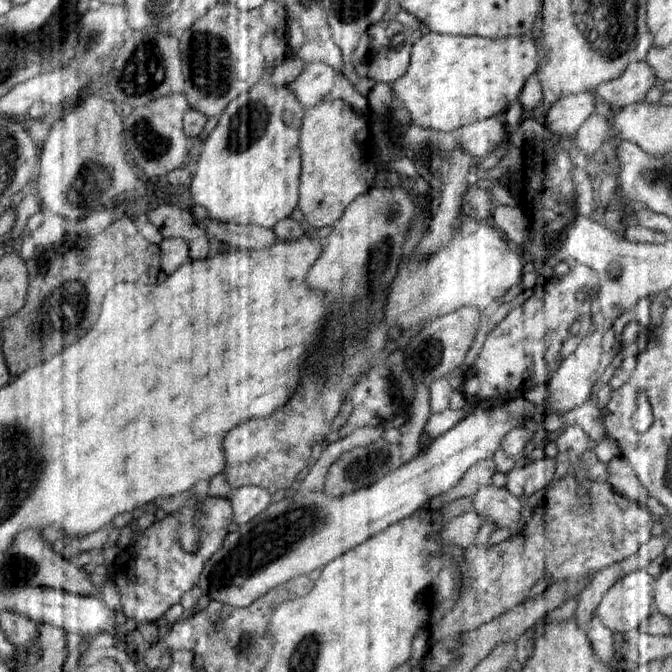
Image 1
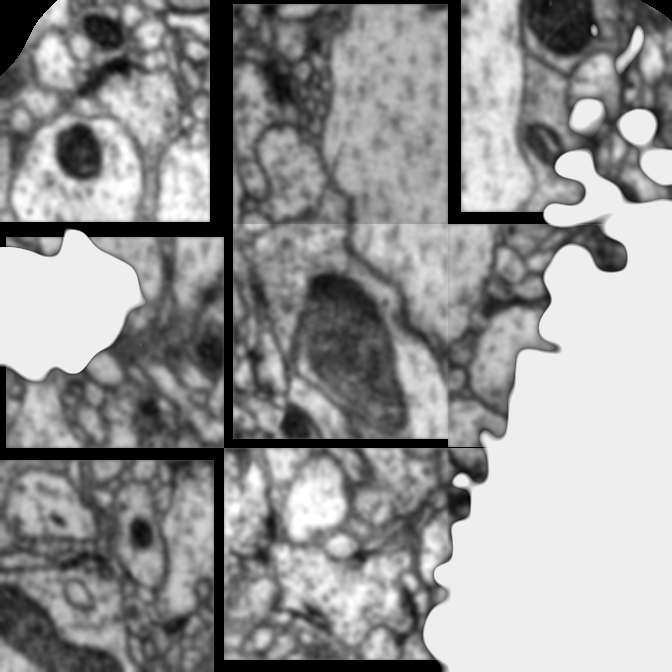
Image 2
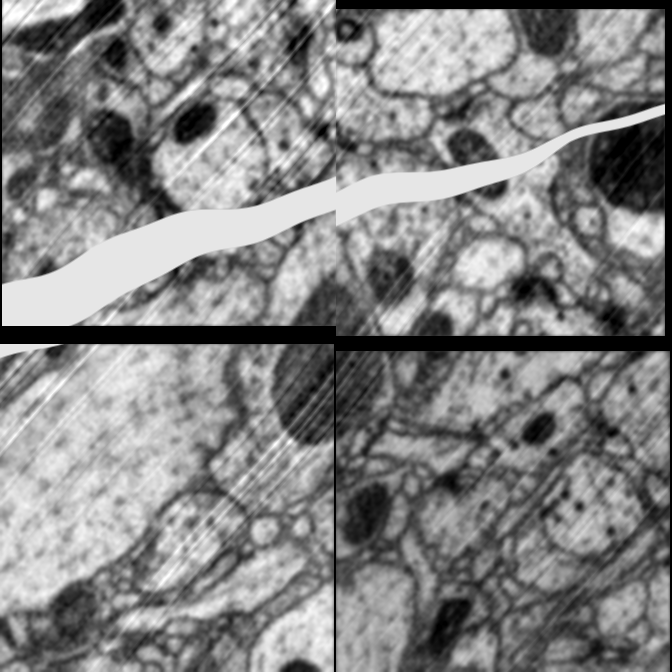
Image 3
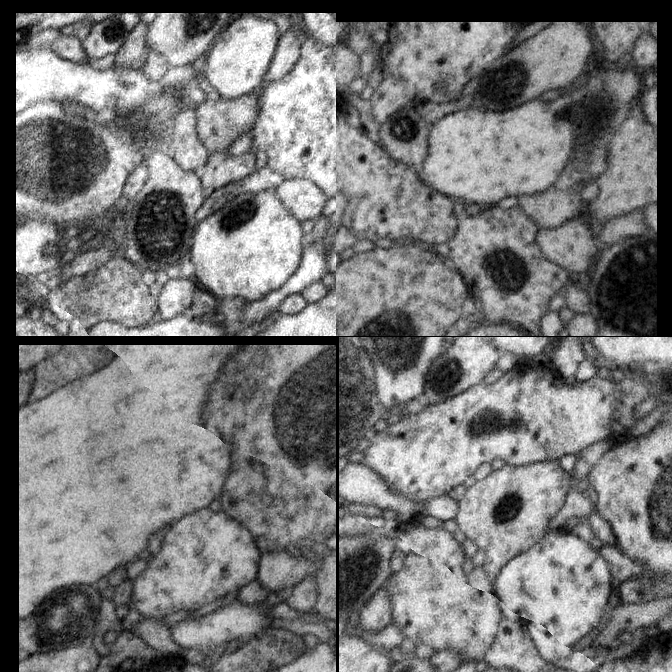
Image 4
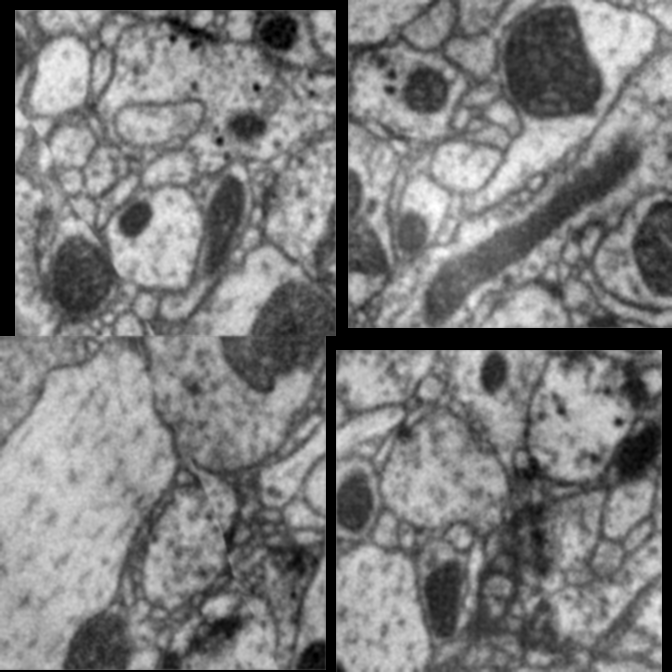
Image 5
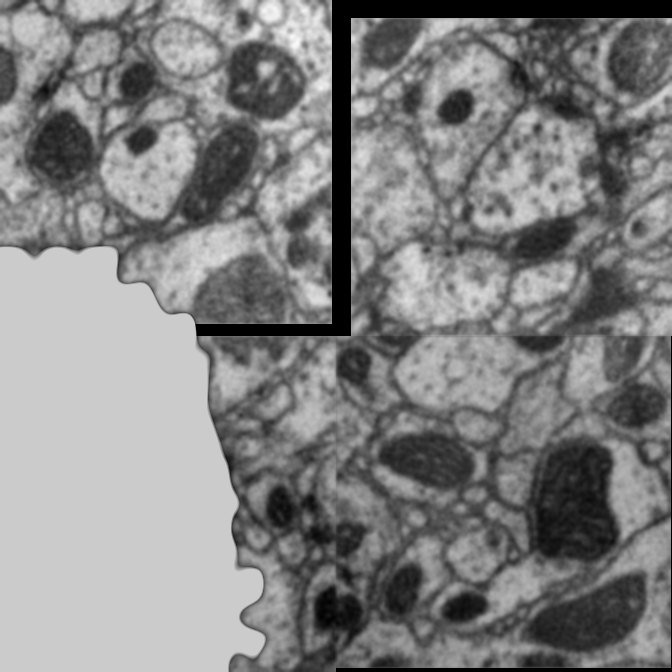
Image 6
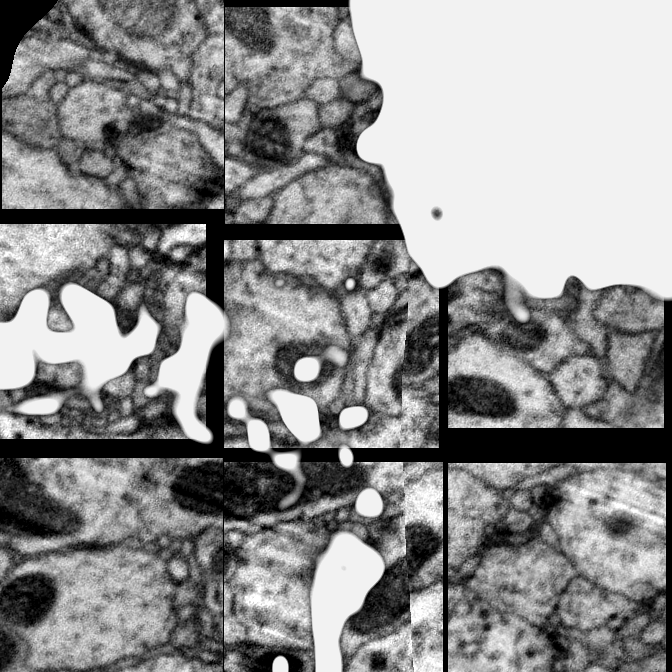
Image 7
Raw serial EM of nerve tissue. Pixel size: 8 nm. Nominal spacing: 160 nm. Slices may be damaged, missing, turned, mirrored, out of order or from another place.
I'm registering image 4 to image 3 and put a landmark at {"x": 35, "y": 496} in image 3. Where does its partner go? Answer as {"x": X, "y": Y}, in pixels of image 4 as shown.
{"x": 54, "y": 496}

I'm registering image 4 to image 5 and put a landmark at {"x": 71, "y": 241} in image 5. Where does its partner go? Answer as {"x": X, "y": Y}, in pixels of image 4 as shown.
{"x": 162, "y": 196}

